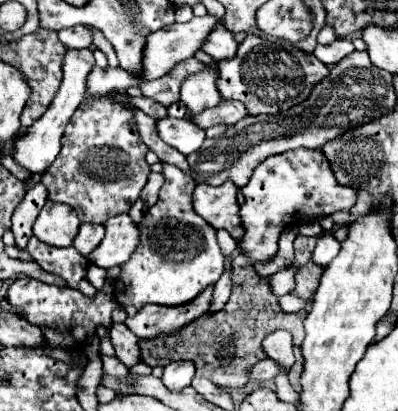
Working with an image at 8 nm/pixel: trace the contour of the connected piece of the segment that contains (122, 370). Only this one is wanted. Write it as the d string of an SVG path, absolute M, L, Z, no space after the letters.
M102 355L102 363L104 363L104 373L116 375L116 377L124 377L128 373L128 369L116 357L104 357Z

